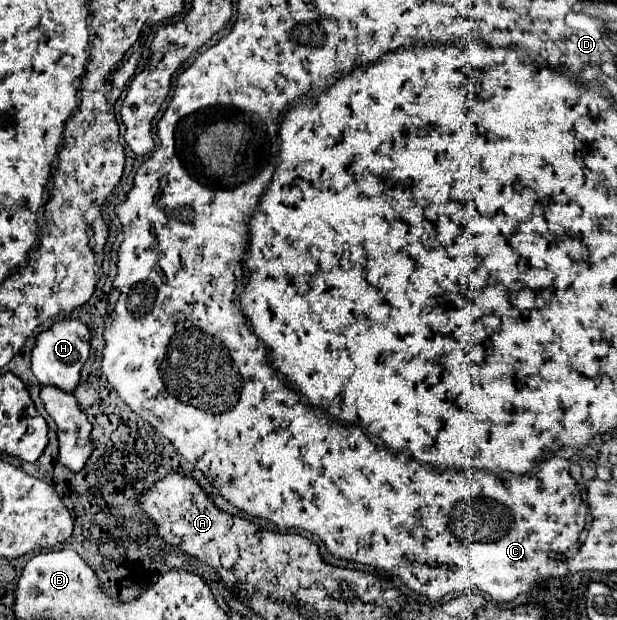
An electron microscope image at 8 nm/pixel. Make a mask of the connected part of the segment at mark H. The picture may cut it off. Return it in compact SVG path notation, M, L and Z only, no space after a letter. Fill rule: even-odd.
M79 320L55 322L49 330L43 330L35 338L35 348L31 352L31 370L41 386L57 386L65 392L73 392L79 382L79 372L89 358L89 328Z

